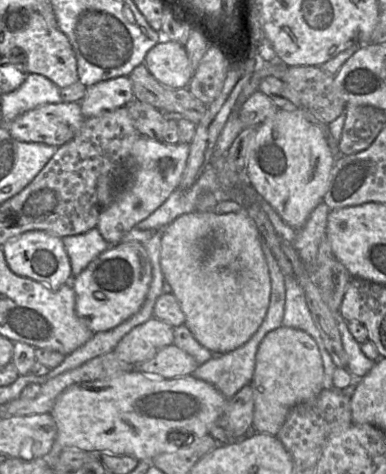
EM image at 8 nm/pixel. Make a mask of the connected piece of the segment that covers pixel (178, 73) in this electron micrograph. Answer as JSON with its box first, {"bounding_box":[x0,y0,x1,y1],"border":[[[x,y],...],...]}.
{"bounding_box":[144,42,192,88],"border":[[[161,42],[151,48],[144,64],[162,85],[172,88],[187,88],[192,68],[183,45],[174,42]]]}

